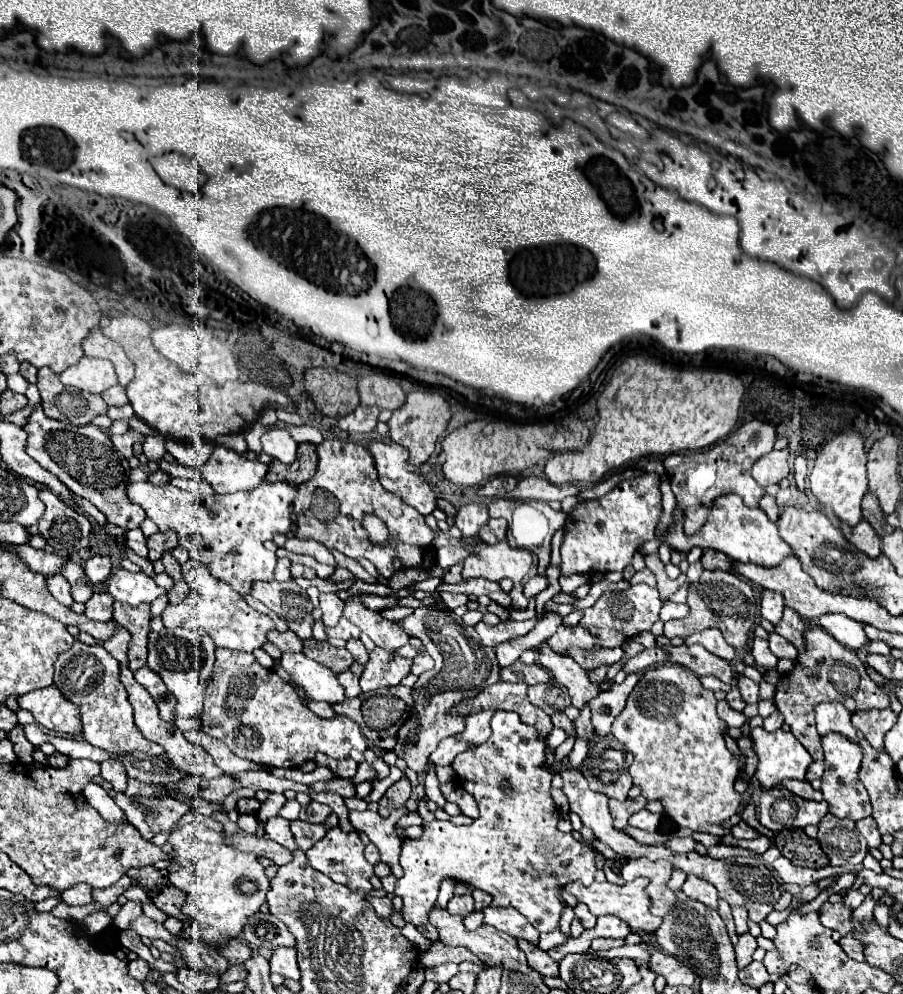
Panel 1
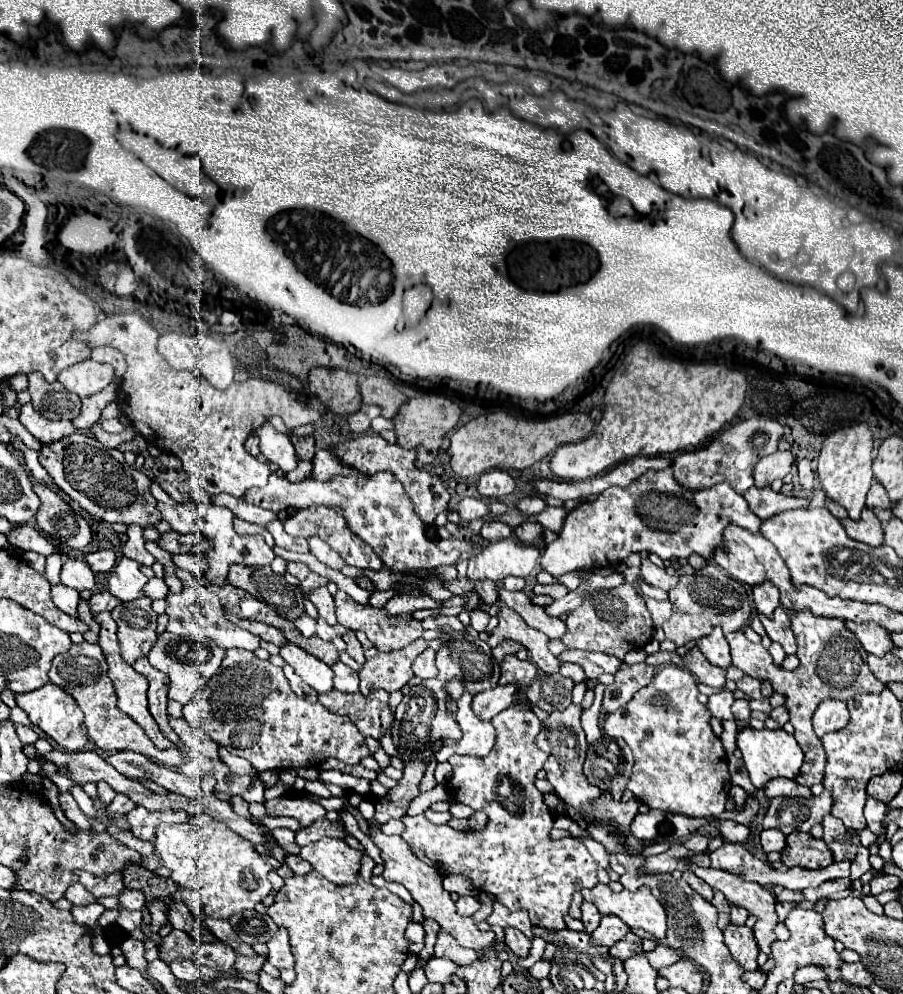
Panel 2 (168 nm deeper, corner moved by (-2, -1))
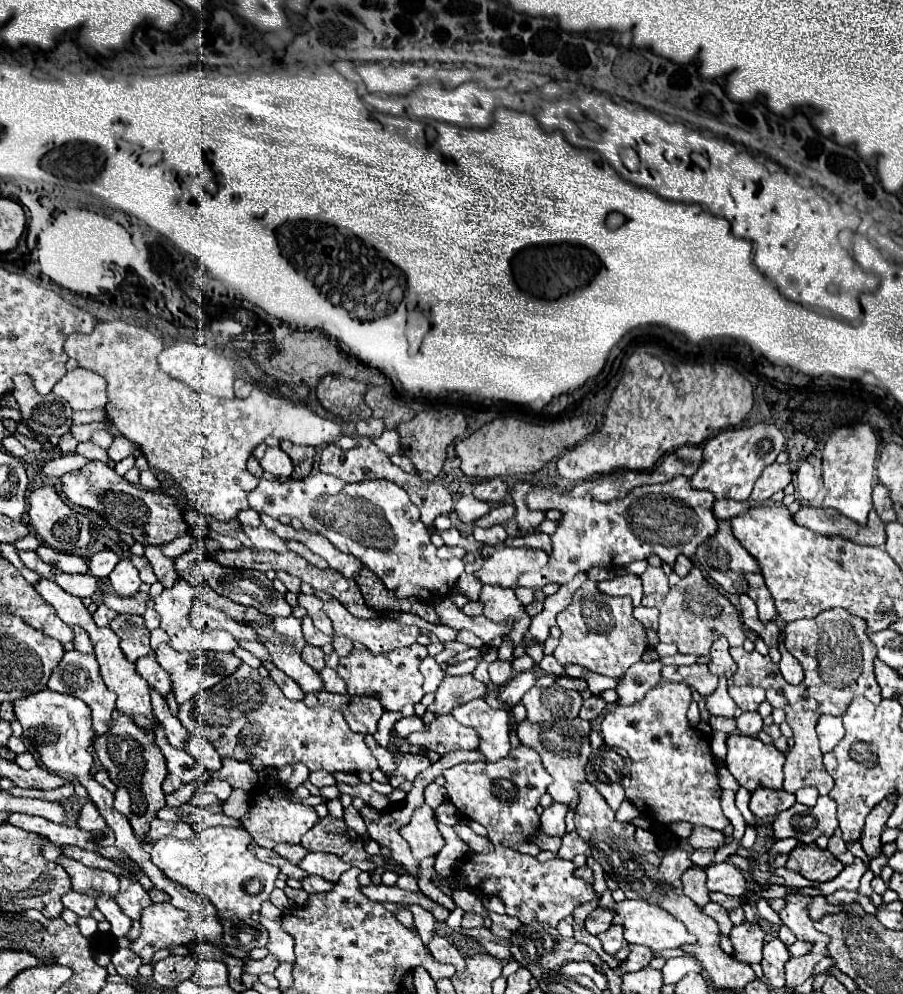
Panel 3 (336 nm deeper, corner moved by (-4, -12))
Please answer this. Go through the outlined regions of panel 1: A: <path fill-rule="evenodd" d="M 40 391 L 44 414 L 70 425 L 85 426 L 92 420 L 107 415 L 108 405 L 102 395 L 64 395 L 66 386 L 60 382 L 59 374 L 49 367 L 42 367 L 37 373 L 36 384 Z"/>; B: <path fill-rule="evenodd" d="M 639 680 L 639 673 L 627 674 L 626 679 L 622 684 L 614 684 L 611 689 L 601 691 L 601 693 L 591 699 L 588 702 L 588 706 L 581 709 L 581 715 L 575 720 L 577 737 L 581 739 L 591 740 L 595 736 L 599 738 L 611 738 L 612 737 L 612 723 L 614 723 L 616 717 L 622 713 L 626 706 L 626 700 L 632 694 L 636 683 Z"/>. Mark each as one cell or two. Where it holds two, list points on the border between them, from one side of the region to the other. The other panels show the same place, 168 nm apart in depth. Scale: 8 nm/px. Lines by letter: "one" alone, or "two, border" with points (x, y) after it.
A: one
B: two, border (588, 706), (590, 722), (595, 735)

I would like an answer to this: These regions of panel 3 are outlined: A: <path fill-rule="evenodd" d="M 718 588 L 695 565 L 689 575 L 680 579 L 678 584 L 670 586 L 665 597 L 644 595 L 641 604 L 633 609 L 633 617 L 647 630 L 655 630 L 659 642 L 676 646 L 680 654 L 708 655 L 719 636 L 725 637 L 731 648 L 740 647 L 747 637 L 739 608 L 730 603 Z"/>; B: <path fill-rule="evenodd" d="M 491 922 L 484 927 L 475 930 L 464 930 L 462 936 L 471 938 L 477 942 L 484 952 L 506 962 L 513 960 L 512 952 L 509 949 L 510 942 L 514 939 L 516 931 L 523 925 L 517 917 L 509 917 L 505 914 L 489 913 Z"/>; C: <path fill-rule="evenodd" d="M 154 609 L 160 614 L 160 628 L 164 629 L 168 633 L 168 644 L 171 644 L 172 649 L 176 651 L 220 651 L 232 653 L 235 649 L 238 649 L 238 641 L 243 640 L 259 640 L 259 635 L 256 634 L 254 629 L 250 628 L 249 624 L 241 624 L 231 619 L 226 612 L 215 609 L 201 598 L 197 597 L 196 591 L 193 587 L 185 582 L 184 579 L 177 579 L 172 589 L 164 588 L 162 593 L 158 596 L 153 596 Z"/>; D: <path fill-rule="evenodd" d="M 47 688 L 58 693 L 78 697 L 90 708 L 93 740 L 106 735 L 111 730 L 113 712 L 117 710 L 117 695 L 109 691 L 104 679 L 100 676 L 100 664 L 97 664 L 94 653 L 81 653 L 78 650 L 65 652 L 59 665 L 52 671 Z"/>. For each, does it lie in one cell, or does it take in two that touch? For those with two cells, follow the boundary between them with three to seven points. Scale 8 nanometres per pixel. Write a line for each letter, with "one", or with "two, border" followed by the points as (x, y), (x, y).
A: two, border (640, 604), (659, 610), (656, 630)
B: two, border (488, 925), (487, 927), (496, 936), (511, 939)
C: two, border (196, 596), (192, 601), (189, 612), (190, 623), (200, 628), (227, 630), (238, 640)
D: one

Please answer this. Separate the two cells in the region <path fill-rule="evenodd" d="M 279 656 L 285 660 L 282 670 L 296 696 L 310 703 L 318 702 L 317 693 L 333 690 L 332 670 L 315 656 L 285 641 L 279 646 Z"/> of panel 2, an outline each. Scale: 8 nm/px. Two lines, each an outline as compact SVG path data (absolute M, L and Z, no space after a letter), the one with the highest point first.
M285 641L283 646L279 646L279 656L316 693L327 693L329 690L333 690L334 673L322 660L308 654L308 652L289 641Z
M284 663L284 666L281 668L284 671L284 676L286 676L292 692L294 692L296 696L304 698L304 700L310 703L318 702L317 693L314 689L312 689L310 685L307 685L307 682L305 682L302 677L298 676L290 665Z

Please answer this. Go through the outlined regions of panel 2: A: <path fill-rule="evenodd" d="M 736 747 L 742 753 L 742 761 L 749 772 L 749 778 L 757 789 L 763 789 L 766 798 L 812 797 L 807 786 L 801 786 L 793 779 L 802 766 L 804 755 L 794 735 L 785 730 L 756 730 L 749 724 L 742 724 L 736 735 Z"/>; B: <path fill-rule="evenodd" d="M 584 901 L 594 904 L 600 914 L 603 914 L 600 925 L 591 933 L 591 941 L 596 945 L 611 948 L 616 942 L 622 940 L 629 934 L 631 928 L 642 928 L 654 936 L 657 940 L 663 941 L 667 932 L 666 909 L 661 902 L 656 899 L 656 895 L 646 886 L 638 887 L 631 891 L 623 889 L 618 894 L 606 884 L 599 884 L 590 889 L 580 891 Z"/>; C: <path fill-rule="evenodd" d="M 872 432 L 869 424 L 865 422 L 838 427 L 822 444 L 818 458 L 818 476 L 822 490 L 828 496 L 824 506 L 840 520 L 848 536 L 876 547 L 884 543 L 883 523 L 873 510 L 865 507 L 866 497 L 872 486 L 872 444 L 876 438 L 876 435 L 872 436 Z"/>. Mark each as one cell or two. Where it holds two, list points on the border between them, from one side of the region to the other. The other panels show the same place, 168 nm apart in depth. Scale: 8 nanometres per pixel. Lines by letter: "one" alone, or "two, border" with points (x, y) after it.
A: two, border (792, 779), (783, 776), (773, 777), (763, 788)
B: two, border (603, 915), (613, 914), (630, 928)
C: two, border (828, 499), (840, 504), (855, 520), (865, 507)

